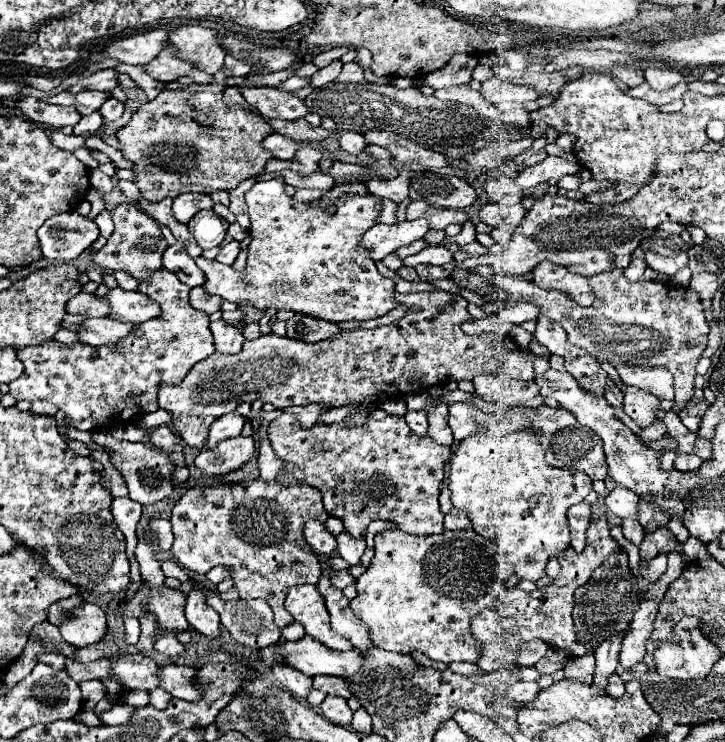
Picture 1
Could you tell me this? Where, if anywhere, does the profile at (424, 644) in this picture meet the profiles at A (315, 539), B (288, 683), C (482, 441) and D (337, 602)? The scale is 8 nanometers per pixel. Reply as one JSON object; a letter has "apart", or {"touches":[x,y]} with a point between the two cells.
{"A":"apart","B":"apart","C":{"touches":[497,546]},"D":{"touches":[363,622]}}

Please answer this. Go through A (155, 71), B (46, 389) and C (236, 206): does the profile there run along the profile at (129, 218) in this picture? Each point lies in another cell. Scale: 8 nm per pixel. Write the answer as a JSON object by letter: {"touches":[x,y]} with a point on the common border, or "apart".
{"A":"apart","B":{"touches":[151,275]},"C":"apart"}

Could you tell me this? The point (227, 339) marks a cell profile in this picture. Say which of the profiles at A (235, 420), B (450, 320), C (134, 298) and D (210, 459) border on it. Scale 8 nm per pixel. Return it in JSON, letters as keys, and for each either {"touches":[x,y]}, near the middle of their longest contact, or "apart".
{"A":"apart","B":{"touches":[233,353]},"C":"apart","D":"apart"}

